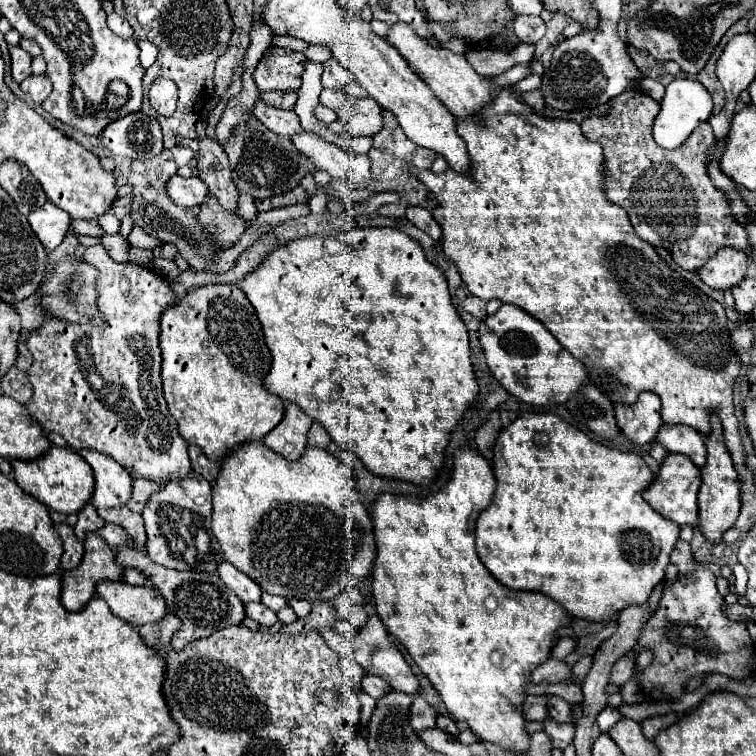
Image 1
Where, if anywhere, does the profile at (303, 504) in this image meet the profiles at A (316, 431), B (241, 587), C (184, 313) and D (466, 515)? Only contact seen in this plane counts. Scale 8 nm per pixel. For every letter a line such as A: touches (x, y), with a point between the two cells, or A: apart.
A: touches (317, 447)
B: touches (245, 574)
C: touches (239, 448)
D: touches (374, 539)

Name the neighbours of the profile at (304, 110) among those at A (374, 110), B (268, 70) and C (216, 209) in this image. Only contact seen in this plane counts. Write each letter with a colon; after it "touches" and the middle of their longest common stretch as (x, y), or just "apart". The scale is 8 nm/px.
A: touches (319, 95)
B: touches (301, 77)
C: apart

